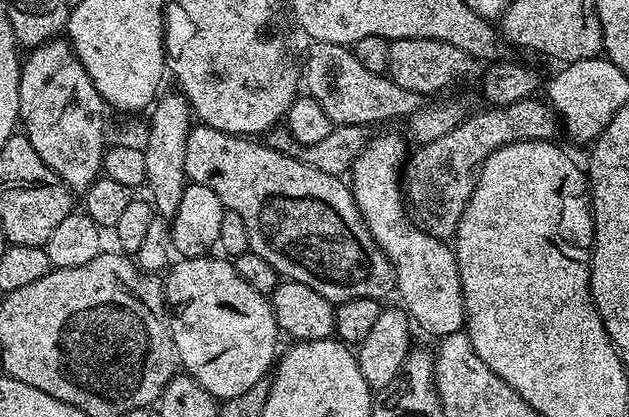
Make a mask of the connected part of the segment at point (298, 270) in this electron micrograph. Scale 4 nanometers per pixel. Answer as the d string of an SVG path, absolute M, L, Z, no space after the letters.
M190 127L185 147L186 177L194 184L215 190L215 194L219 194L219 202L243 218L247 225L249 251L271 262L278 277L303 282L303 286L319 290L319 294L334 306L351 298L384 301L385 295L395 288L393 267L385 257L385 251L375 242L355 202L352 187L342 177L323 174L323 170L315 170L315 166L307 166L301 160L275 151L268 143L257 142L253 138L234 136L231 132L220 132L214 128Z

